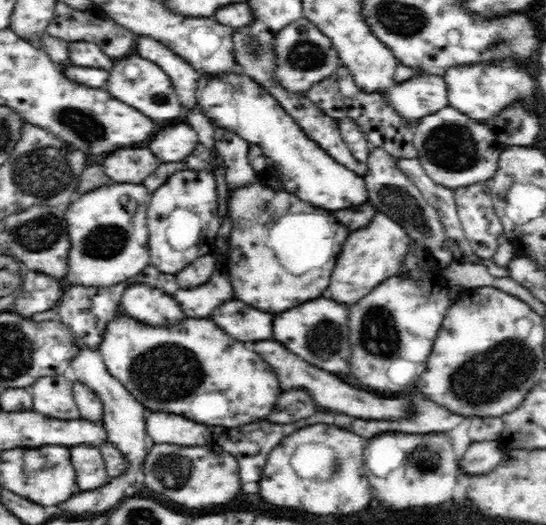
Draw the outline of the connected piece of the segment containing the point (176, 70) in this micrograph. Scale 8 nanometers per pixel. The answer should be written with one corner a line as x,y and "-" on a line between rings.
139,37
135,45
137,55
143,59
155,61
173,81
173,87
185,107
196,107
198,105
197,97
198,81
201,74
183,60
182,57
171,52
166,45
160,41
151,41
151,37

